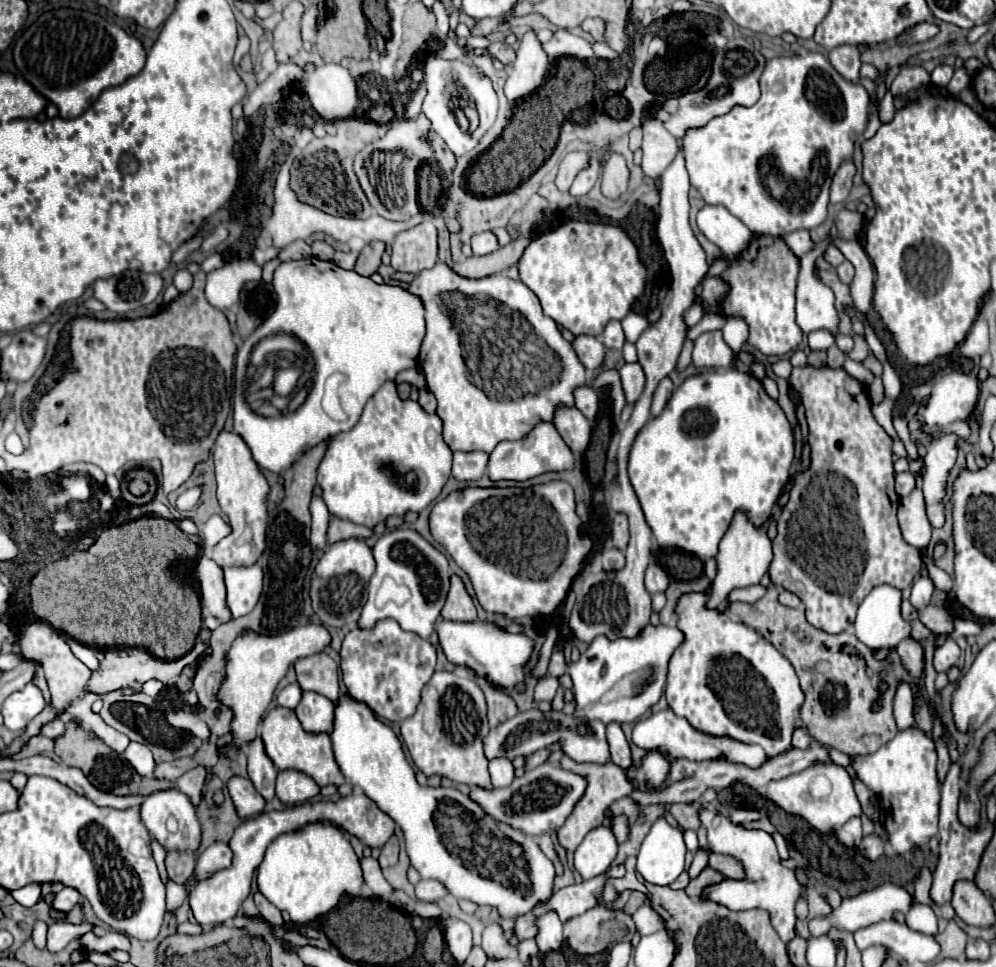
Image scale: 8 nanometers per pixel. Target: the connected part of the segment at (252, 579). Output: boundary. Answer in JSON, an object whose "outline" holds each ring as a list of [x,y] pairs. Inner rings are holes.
{"outline":[[[258,565],[250,567],[228,567],[224,569],[228,605],[234,617],[248,615],[260,599],[262,593],[262,569]]]}

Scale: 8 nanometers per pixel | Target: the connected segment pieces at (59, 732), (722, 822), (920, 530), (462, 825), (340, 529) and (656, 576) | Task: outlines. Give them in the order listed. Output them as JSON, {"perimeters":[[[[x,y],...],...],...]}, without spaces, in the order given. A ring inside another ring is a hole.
{"perimeters":[[[[52,721],[50,725],[46,725],[46,729],[42,729],[42,735],[50,739],[58,739],[64,735],[64,731],[66,731],[66,725],[62,721]]],[[[712,807],[702,809],[700,819],[702,819],[702,825],[708,829],[710,851],[732,855],[734,859],[740,859],[740,863],[746,869],[744,881],[726,879],[718,885],[712,885],[704,893],[706,899],[718,901],[720,905],[726,905],[728,909],[738,909],[738,911],[754,909],[754,907],[766,909],[772,915],[772,925],[774,925],[776,933],[780,935],[780,939],[784,943],[790,941],[794,937],[794,927],[796,927],[794,905],[802,893],[802,885],[798,883],[794,871],[782,865],[774,839],[764,831],[748,831],[742,825],[734,825],[730,819],[722,817],[720,813],[714,813]]],[[[910,461],[910,471],[916,477],[916,489],[902,499],[898,507],[898,523],[902,529],[904,539],[916,547],[918,551],[926,551],[930,543],[930,523],[926,521],[926,509],[922,505],[922,491],[918,485],[922,485],[922,479],[918,477],[918,471],[922,467],[922,461]]],[[[346,695],[340,697],[334,719],[334,733],[330,733],[336,763],[340,765],[348,783],[356,789],[364,791],[384,813],[388,813],[396,825],[404,833],[406,853],[410,857],[412,867],[420,873],[422,879],[440,881],[450,895],[458,899],[468,899],[476,905],[488,905],[500,913],[502,919],[516,919],[520,915],[530,913],[536,905],[546,903],[554,893],[554,865],[540,851],[536,839],[532,835],[522,833],[502,821],[492,819],[482,811],[478,803],[474,803],[468,795],[454,787],[426,787],[414,779],[414,771],[404,757],[402,745],[396,733],[378,721],[374,713]],[[448,803],[458,803],[458,807],[448,807]]],[[[332,517],[330,519],[330,529],[328,529],[328,541],[338,543],[338,541],[344,541],[344,539],[350,539],[350,537],[368,539],[368,537],[372,537],[372,529],[364,527],[364,525],[350,523],[350,521],[344,521],[344,519],[338,519],[338,517]]],[[[656,563],[648,565],[648,569],[646,569],[646,589],[648,589],[650,593],[666,591],[668,583],[670,583],[670,581],[668,581],[668,575],[664,573],[664,569],[662,569],[660,565],[656,565]]]]}

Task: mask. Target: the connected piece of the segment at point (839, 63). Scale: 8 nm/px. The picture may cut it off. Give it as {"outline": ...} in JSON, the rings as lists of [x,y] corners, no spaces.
{"outline":[[[842,45],[842,47],[836,47],[830,51],[830,63],[832,67],[848,81],[852,83],[858,83],[860,75],[860,49],[854,47],[854,45]]]}

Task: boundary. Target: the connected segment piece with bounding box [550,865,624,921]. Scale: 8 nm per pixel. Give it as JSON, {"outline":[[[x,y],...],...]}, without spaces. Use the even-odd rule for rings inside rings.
{"outline":[[[612,865],[606,875],[598,875],[590,881],[582,881],[578,885],[564,887],[564,889],[556,891],[554,897],[550,899],[550,909],[554,909],[562,917],[562,921],[568,921],[570,917],[582,915],[588,909],[598,905],[606,881],[618,879],[622,875],[624,875],[624,865]]]}

